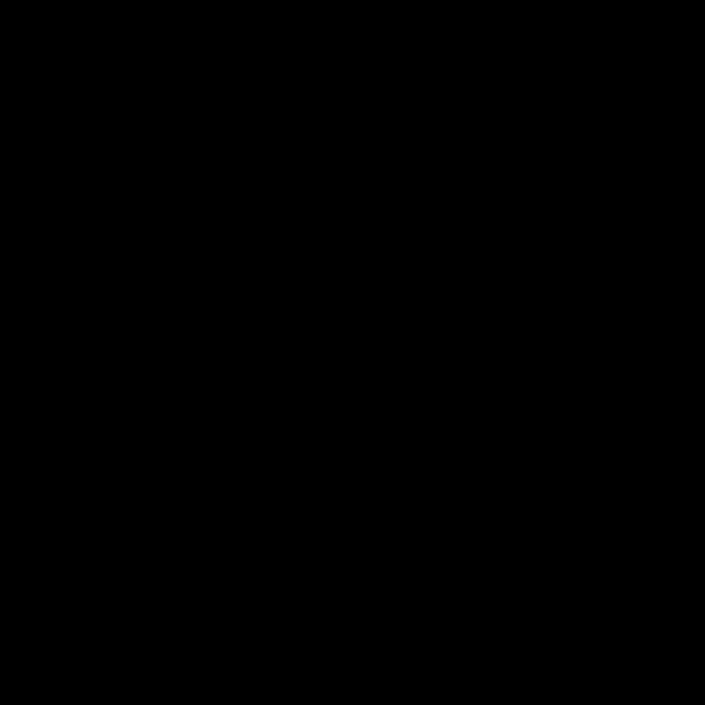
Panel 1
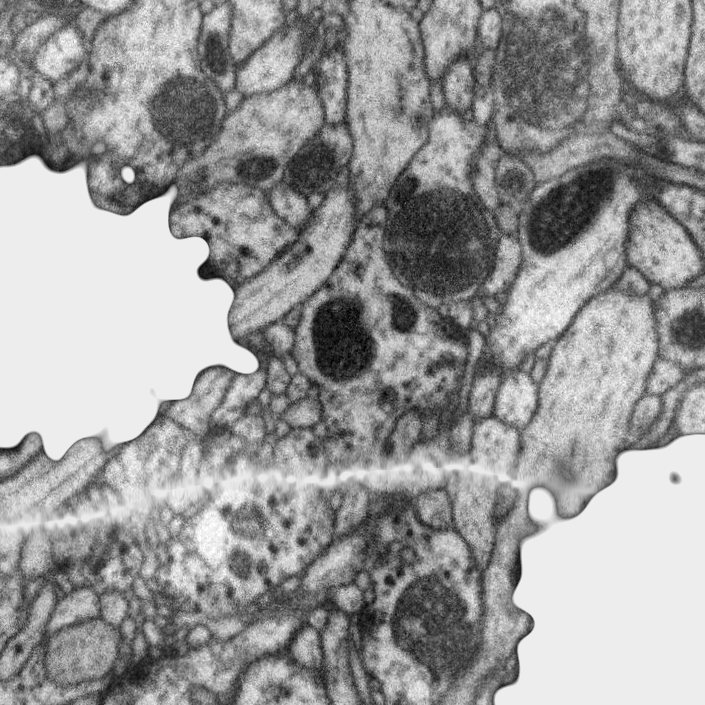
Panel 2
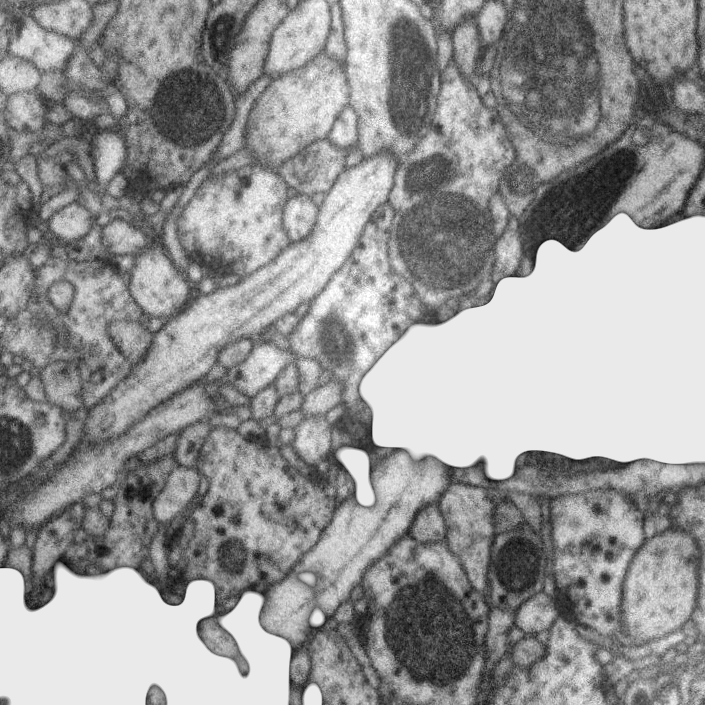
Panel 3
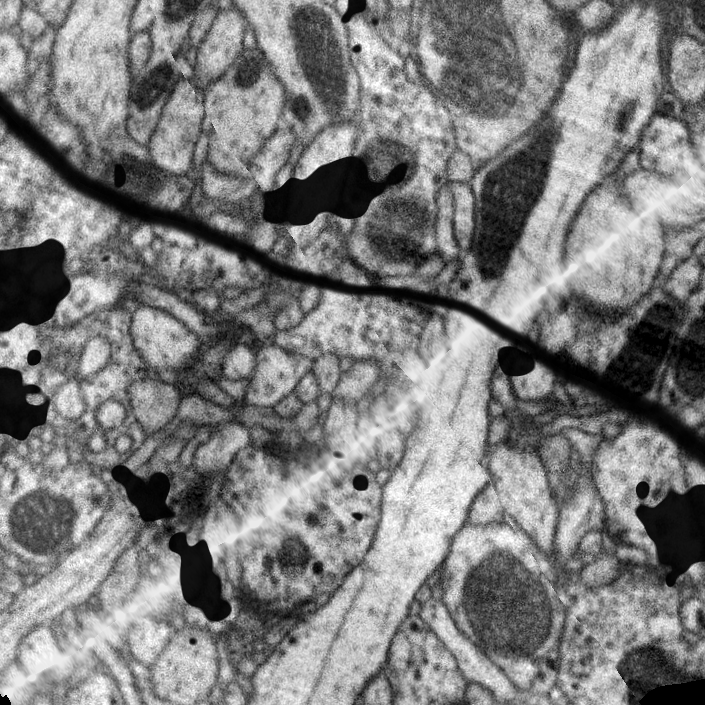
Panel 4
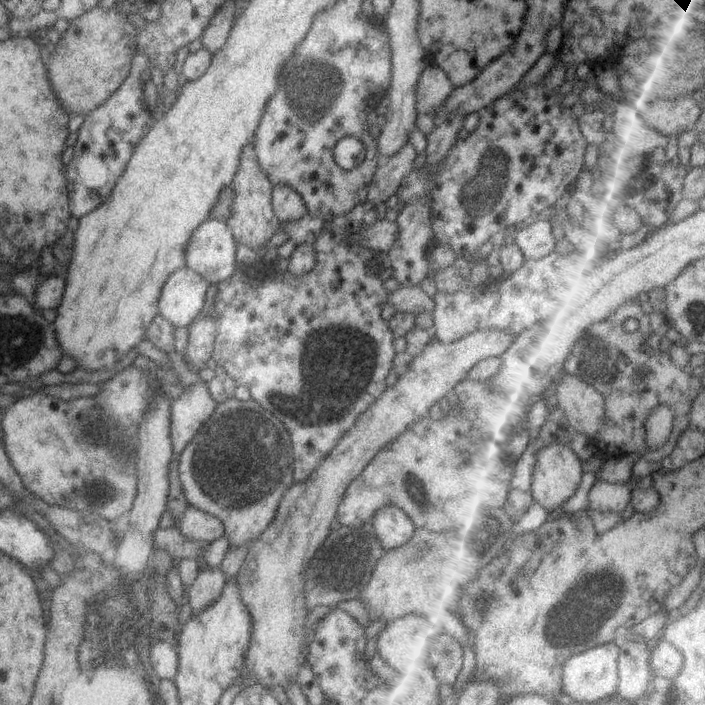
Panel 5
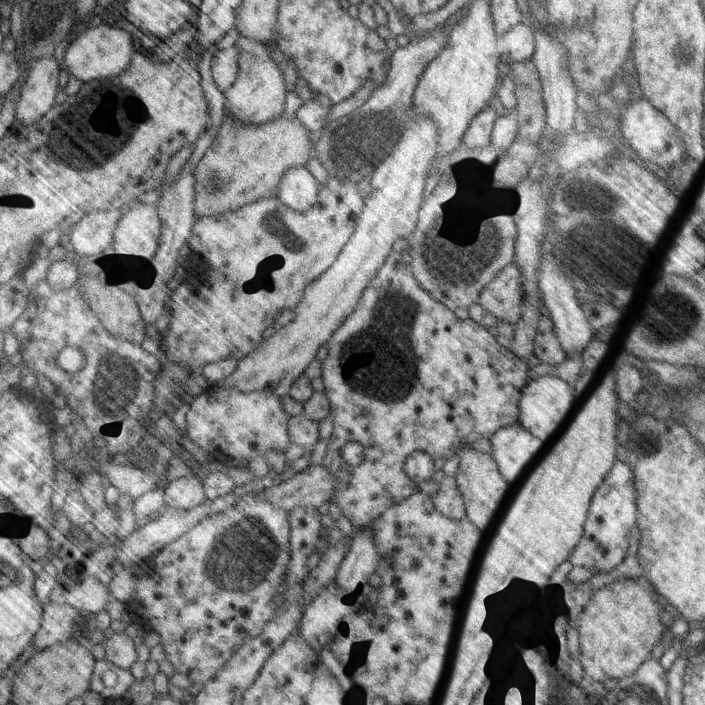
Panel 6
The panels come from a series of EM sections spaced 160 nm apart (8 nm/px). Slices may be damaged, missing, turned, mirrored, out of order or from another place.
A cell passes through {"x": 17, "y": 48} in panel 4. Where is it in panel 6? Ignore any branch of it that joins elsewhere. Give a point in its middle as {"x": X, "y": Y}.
{"x": 157, "y": 10}

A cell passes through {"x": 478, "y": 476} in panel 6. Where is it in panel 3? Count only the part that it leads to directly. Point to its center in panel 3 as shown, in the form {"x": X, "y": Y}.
{"x": 469, "y": 510}

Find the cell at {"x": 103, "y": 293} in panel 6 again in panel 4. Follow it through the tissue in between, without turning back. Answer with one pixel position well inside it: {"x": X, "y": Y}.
{"x": 157, "y": 404}

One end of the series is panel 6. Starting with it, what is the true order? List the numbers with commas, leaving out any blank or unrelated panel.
6, 5, 2, 3, 4

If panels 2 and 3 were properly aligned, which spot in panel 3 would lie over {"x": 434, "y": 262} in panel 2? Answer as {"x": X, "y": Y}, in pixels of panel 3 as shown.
{"x": 441, "y": 262}

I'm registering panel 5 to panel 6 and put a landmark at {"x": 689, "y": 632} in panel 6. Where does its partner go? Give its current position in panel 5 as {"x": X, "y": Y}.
{"x": 35, "y": 37}

